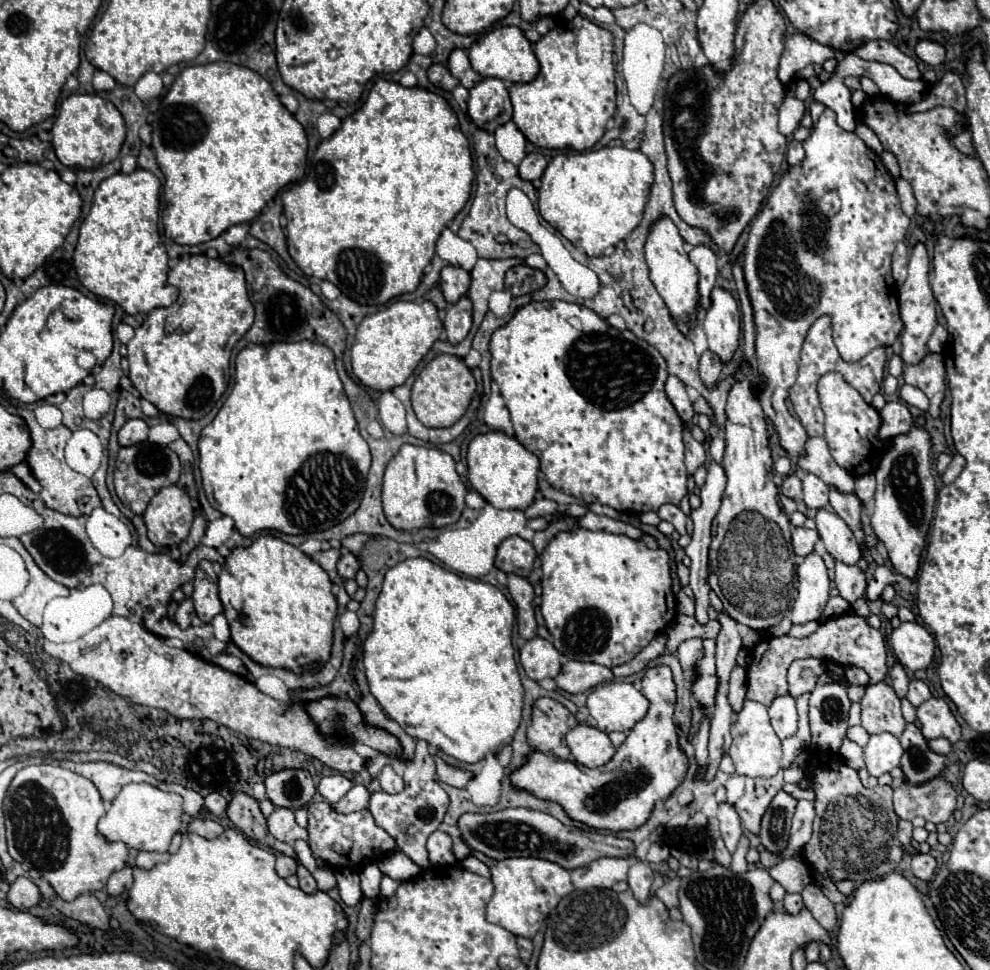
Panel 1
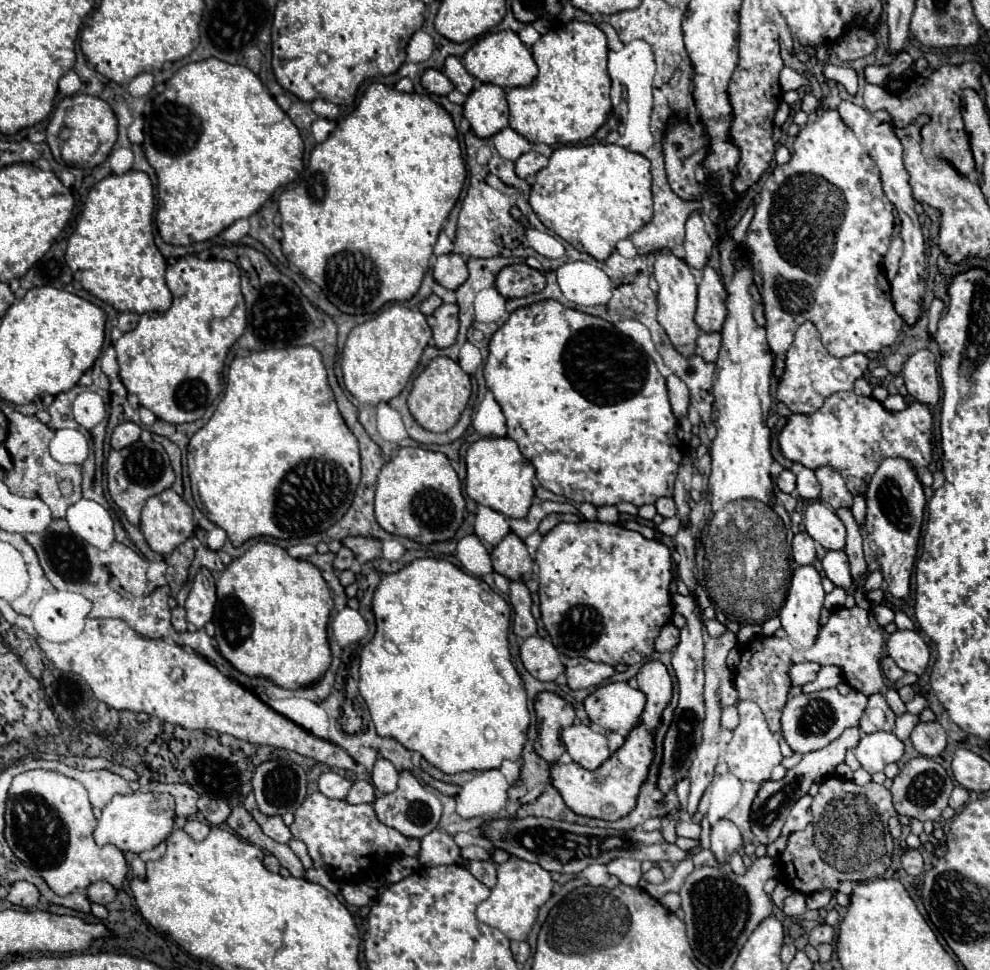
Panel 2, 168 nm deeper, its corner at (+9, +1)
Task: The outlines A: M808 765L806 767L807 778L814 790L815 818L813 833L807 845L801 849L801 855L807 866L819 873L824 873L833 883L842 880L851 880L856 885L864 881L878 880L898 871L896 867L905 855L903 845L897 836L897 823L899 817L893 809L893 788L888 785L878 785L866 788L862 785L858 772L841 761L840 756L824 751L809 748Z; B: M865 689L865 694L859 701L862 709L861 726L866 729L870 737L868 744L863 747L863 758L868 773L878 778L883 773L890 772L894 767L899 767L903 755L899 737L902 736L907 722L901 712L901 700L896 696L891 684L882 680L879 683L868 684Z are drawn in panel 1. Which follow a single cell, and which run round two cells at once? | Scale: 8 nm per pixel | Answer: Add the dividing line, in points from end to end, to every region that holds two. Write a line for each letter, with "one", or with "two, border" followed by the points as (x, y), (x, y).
A: one
B: two, border (870, 734), (886, 731), (898, 738)

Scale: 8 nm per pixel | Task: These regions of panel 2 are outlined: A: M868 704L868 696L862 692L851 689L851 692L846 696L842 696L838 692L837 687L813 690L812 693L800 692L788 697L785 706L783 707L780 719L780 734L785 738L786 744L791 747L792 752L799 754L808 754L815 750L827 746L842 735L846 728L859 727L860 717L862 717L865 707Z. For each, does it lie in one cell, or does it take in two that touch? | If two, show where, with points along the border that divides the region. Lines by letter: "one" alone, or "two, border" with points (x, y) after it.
A: one

